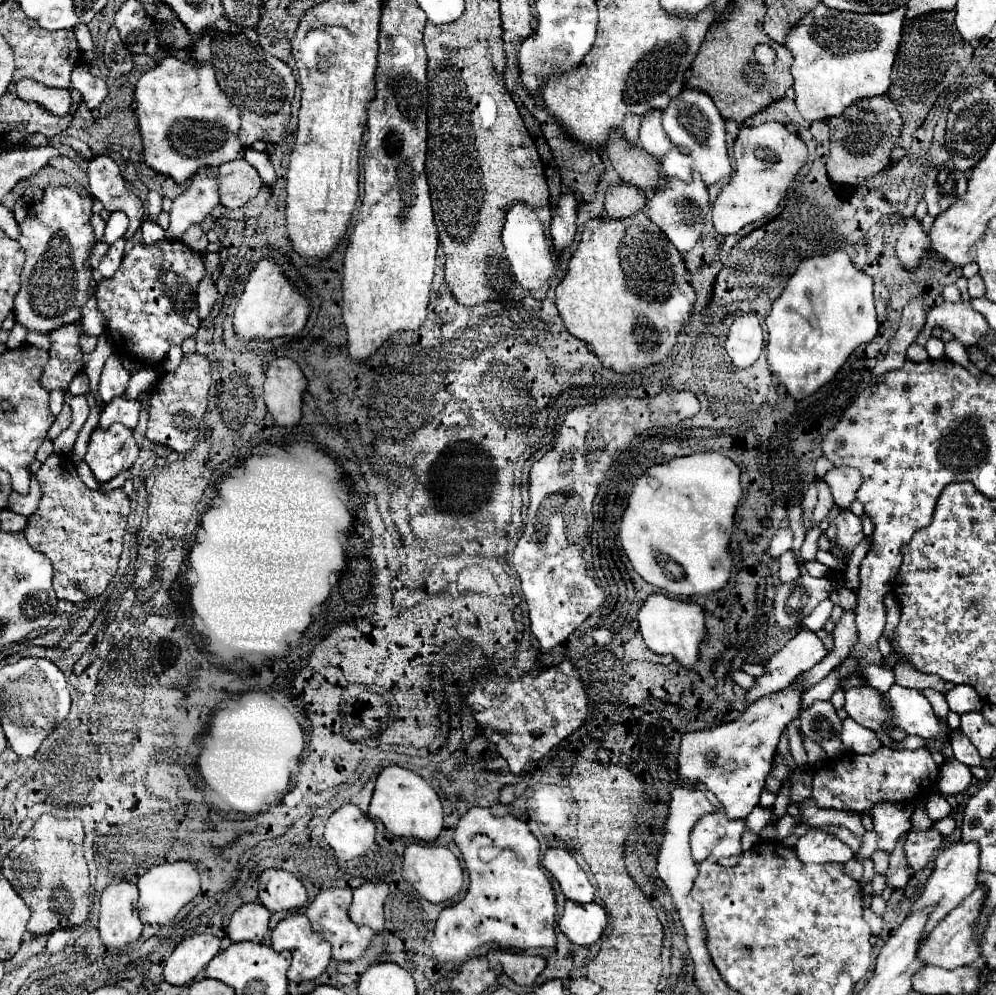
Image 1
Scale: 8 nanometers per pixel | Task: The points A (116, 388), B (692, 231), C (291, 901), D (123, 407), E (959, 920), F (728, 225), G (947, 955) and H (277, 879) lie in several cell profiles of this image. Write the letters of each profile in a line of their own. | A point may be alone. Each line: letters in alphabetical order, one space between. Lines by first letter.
A
B
C H
D
E G
F

